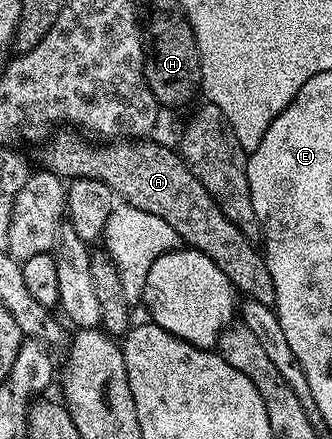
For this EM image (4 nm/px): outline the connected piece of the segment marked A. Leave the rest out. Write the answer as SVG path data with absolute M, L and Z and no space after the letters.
M62 129L51 134L45 143L41 144L42 163L41 170L56 173L63 181L72 179L99 179L104 181L113 189L115 196L125 206L144 209L144 213L152 213L172 225L174 232L178 234L179 240L187 248L204 253L220 265L220 273L228 277L228 281L234 283L235 288L246 299L255 299L267 305L273 304L276 297L276 285L272 285L272 273L268 273L266 256L261 250L254 248L255 240L249 235L245 235L241 229L216 205L216 201L200 185L198 178L190 172L190 167L182 160L181 154L170 147L165 147L162 143L153 143L153 138L143 137L133 141L102 141L85 143L83 136L74 129Z

